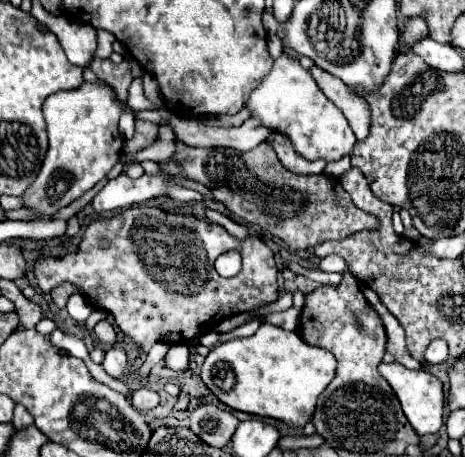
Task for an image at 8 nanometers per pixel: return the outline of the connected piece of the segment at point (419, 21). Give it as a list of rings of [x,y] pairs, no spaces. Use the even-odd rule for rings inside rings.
[[[414,17],[414,19],[408,19],[408,23],[402,27],[402,35],[400,35],[400,43],[406,45],[406,49],[412,47],[414,41],[422,39],[422,37],[428,37],[428,29],[426,29],[426,23],[422,17]]]

